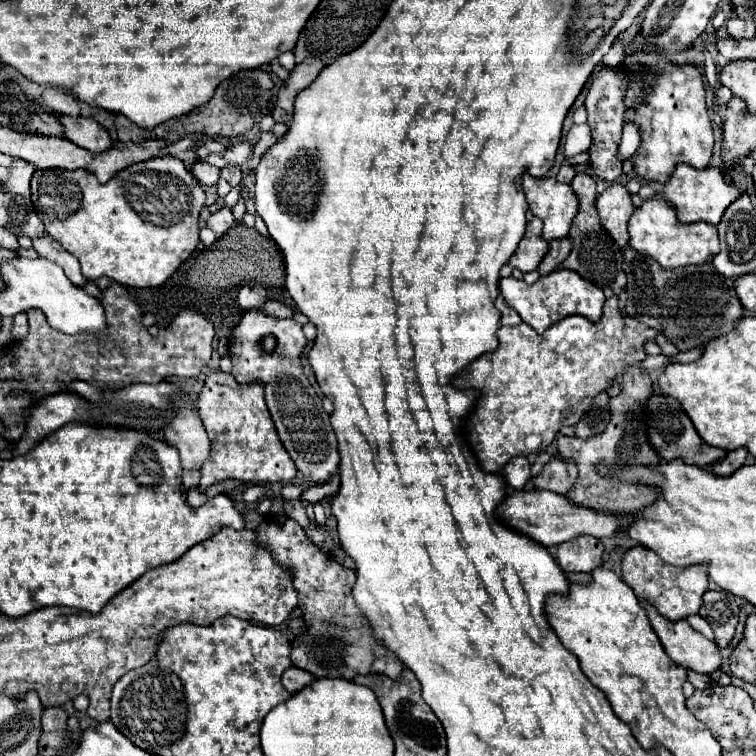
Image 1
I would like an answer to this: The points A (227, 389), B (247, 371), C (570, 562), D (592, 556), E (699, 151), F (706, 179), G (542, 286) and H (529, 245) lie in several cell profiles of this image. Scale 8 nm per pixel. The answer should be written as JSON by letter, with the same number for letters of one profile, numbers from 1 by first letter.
{"A":1,"B":2,"C":3,"D":3,"E":4,"F":5,"G":6,"H":7}

